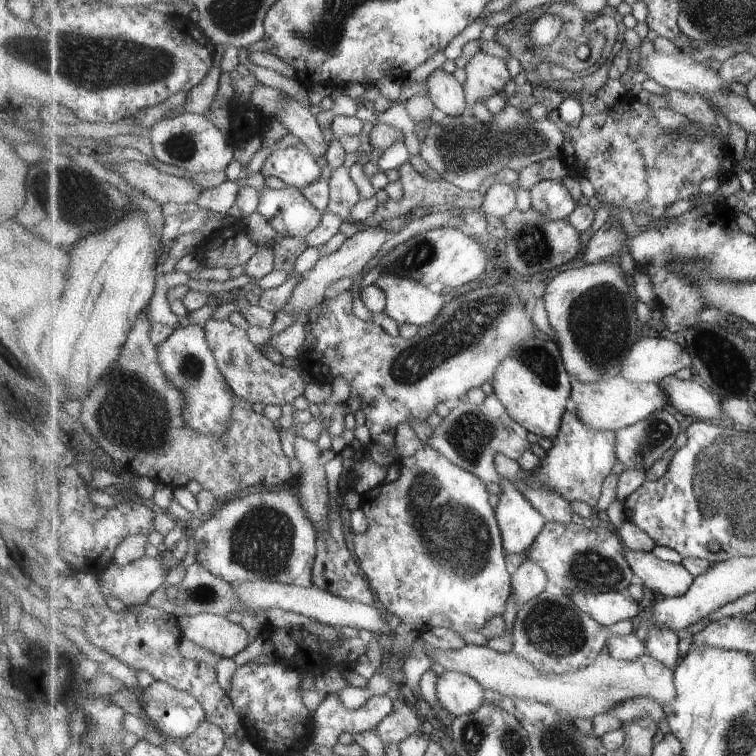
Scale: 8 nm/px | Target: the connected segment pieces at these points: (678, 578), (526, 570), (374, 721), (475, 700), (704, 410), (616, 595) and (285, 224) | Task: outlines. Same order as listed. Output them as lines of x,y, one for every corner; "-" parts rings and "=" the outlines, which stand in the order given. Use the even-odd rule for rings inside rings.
627,549
627,560
638,582
665,597
685,596
694,582
694,577
685,566
663,561
653,552
=
531,560
522,562
517,569
512,570
513,586
511,588
519,600
519,608
521,604
537,598
547,588
547,582
549,582
547,572
=
338,694
329,695
315,712
313,730
314,746
335,746
343,733
350,735
367,732
393,712
391,694
376,696
357,711
349,710
=
445,670
439,675
437,694
453,718
473,714
486,702
484,685
457,671
=
674,376
665,377
657,384
663,386
669,396
670,408
680,417
693,416
711,422
725,418
725,410
719,398
705,390
701,384
695,384
691,379
682,381
=
627,591
599,593
599,594
575,594
570,596
578,608
592,616
601,626
609,626
621,620
636,622
642,616
642,602
631,598
=
295,187
261,189
257,212
267,218
280,236
307,238
322,223
324,212
315,208

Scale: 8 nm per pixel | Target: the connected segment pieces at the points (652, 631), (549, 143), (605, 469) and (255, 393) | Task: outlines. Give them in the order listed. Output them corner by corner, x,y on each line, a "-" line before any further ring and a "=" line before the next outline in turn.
650,627
646,638
648,654
663,662
667,668
676,670
679,666
679,636
669,628
=
505,106
495,114
491,122
483,122
475,115
466,113
459,116
445,115
441,121
431,123
426,130
425,138
420,142
420,156
428,163
428,166
439,174
439,178
450,184
454,184
461,190
479,190
485,178
496,175
505,168
510,168
519,173
520,170
533,162
549,158
560,158
563,152
563,131
547,118
534,120
527,110
521,111
519,106
=
572,406
565,412
558,435
553,439
552,447
537,466
531,470
535,482
545,484
547,488
559,492
567,502
585,502
597,506
601,500
601,490
607,476
613,472
617,462
617,433
589,428
575,412
=
211,317
204,324
208,336
209,346
213,356
227,379
231,388
245,398
247,402
262,402
266,404
281,405
293,404
297,396
305,394
305,373
301,366
287,367
273,364
267,354
255,346
249,338
248,330
238,328
229,321
218,321

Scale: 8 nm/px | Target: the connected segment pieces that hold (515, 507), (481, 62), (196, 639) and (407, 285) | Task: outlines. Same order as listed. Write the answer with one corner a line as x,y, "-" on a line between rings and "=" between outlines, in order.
504,479
500,487
500,502
495,508
495,514
501,527
506,553
527,552
543,532
548,520
527,500
515,481
510,483
=
479,51
465,65
464,89
467,102
477,103
495,94
502,95
511,78
505,59
=
200,614
179,619
184,637
195,644
211,650
219,658
233,658
249,646
249,634
239,624
229,622
225,617
=
383,274
377,283
387,295
386,315
397,323
415,324
419,328
431,324
445,304
437,288
416,280

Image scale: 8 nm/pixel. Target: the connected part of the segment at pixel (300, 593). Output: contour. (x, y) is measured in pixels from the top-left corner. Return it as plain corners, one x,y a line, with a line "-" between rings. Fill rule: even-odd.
264,580
242,582
241,586
235,587
235,592
237,592
237,596
241,598
241,602
243,602
247,608
251,608
251,610
283,608
283,610
293,611
313,618
313,620
319,620
319,622
329,626
339,626
339,628
349,626
356,630
368,630
378,637
389,636
392,644
395,644
396,633
395,631
390,632
390,630
388,630
388,614
378,603
366,605
351,602
351,600
339,598
339,596
335,596
335,594
331,594
326,590
314,586
311,586
311,588
303,588
280,582
265,582

